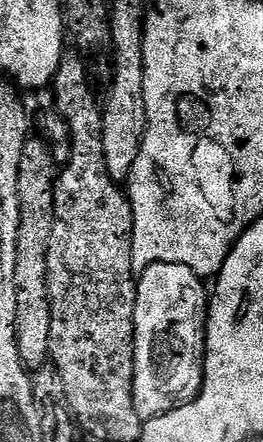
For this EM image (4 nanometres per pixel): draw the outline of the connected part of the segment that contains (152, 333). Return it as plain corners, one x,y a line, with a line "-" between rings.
155,263
144,271
139,272
136,281
136,304
134,305
134,413
138,413
141,421
147,421
170,413
180,406
185,398
184,390
188,383
168,363
156,360
156,350
163,339
172,339
172,343
180,351
192,351
203,348
205,335
208,330
208,305
210,302
209,288
204,288
205,280
195,275
186,265
170,265
169,263

